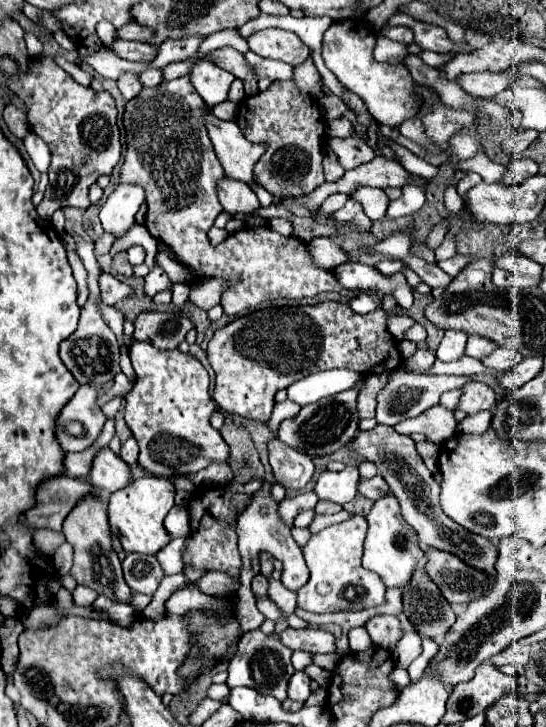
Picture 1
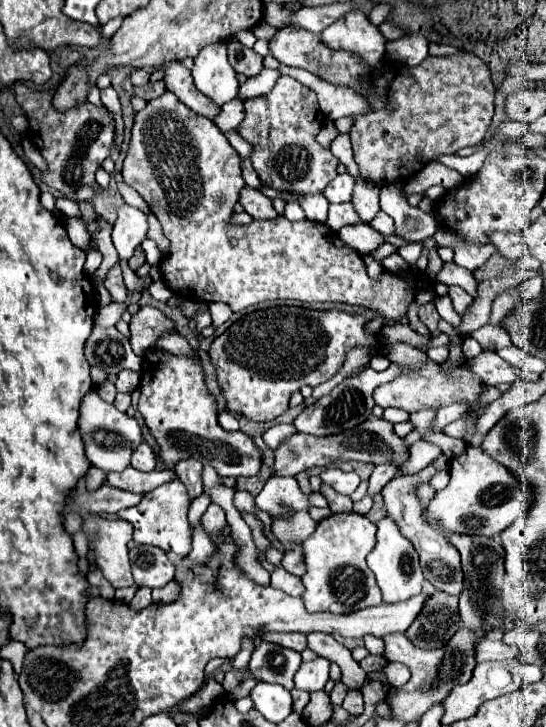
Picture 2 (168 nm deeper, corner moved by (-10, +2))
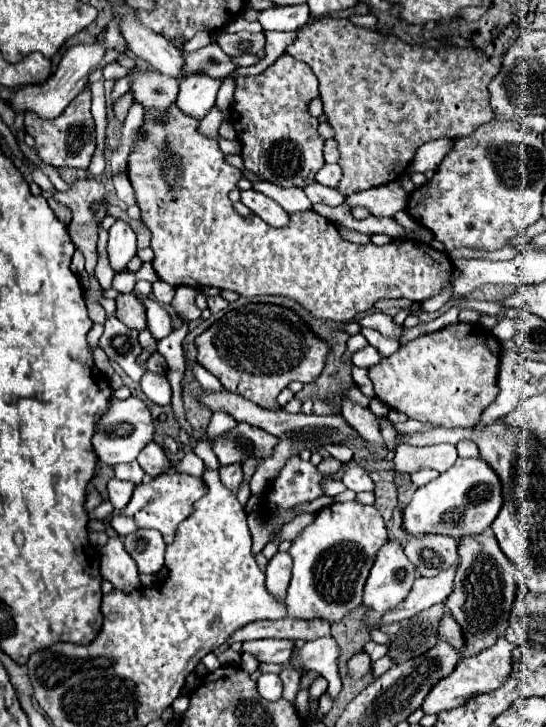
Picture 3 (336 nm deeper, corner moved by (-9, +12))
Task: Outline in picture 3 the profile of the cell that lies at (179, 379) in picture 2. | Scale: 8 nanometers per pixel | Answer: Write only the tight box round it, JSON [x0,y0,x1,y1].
[214,422,278,466]

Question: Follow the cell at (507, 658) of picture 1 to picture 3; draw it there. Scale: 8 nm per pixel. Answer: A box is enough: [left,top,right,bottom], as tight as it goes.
[438,614,464,650]

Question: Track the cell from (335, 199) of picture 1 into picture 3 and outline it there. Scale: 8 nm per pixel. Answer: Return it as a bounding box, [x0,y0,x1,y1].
[316,164,342,188]

